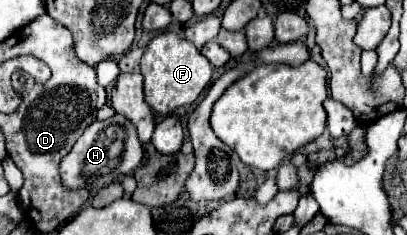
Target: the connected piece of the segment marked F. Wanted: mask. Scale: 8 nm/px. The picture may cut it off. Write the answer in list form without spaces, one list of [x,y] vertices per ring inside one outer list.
[[[160,32],[154,36],[140,60],[140,70],[144,76],[144,96],[156,114],[168,116],[180,106],[190,106],[198,100],[202,90],[212,80],[212,64],[202,56],[202,52],[188,40],[174,32]]]

